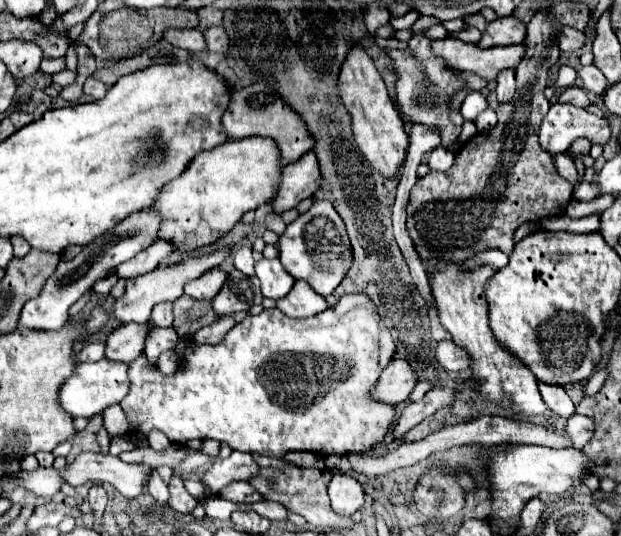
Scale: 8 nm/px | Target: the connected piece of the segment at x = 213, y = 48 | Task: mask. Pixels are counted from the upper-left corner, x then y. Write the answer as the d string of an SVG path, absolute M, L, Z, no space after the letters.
M206 28L202 30L202 34L206 38L206 46L210 52L220 52L220 54L228 52L228 36L224 28Z

